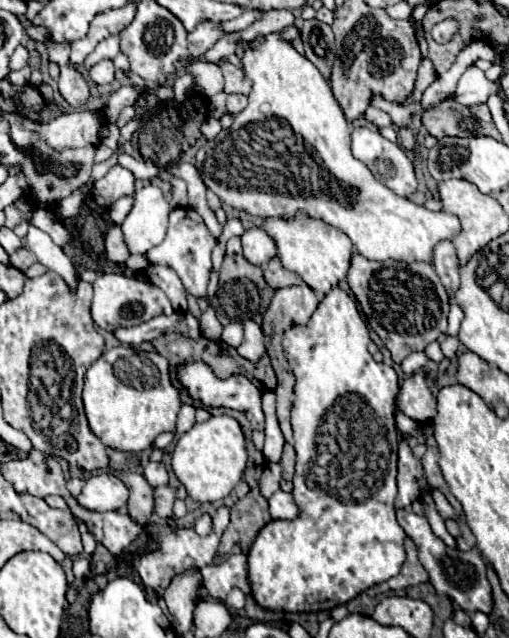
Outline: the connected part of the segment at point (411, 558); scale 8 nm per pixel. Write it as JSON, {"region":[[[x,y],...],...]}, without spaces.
{"region":[[[409,537],[405,539],[405,551],[407,551],[407,559],[403,563],[401,575],[397,575],[397,577],[393,577],[393,579],[387,581],[387,585],[393,591],[399,591],[399,589],[405,589],[405,587],[419,585],[419,583],[425,583],[427,581],[425,569],[423,569],[421,561],[419,561],[419,551],[417,551],[415,543]]]}

